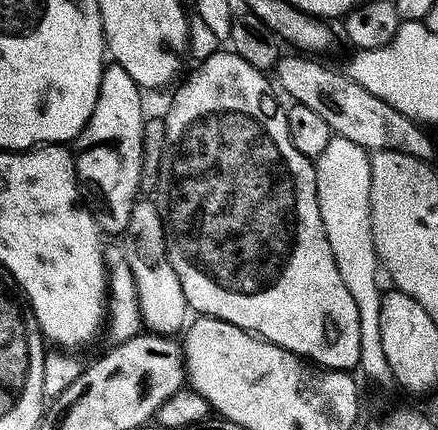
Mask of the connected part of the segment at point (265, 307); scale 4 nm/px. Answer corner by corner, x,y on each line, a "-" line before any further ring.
232,50
217,51
213,57
200,61
196,67
197,73
174,94
173,105
167,114
171,145
171,183
167,188
169,253
173,259
175,274
179,274
179,282
183,282
183,294
189,308
198,317
231,322
231,326
239,326
244,332
252,332
254,336
269,340
275,346
293,352
314,365
328,368
331,372
356,373
361,367
359,309
355,306
355,298
351,298
351,290
347,290
347,282
343,282
343,274
339,274
339,266
323,224
314,161
299,154
299,150
295,150
295,142
291,142
291,130
287,126
288,111
284,107
281,109
281,104
277,101
278,93
270,77
248,65

